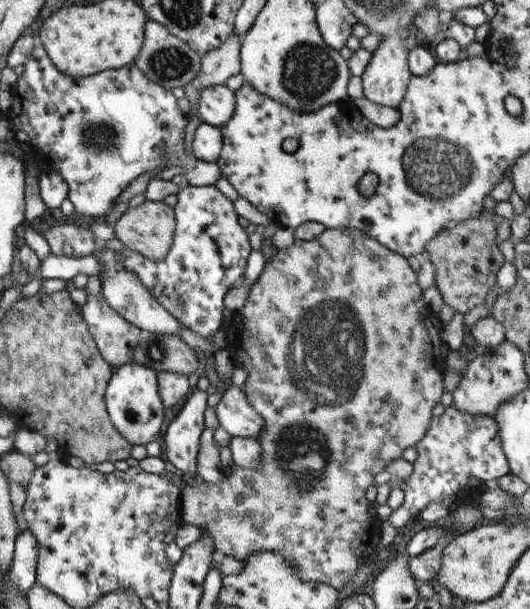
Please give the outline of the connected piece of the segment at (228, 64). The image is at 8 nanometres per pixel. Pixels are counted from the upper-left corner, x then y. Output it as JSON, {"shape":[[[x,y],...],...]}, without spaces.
{"shape":[[[232,31],[220,45],[201,55],[199,71],[183,87],[184,97],[189,102],[188,116],[197,115],[197,96],[201,89],[225,84],[231,75],[239,73],[239,49],[240,38]]]}

